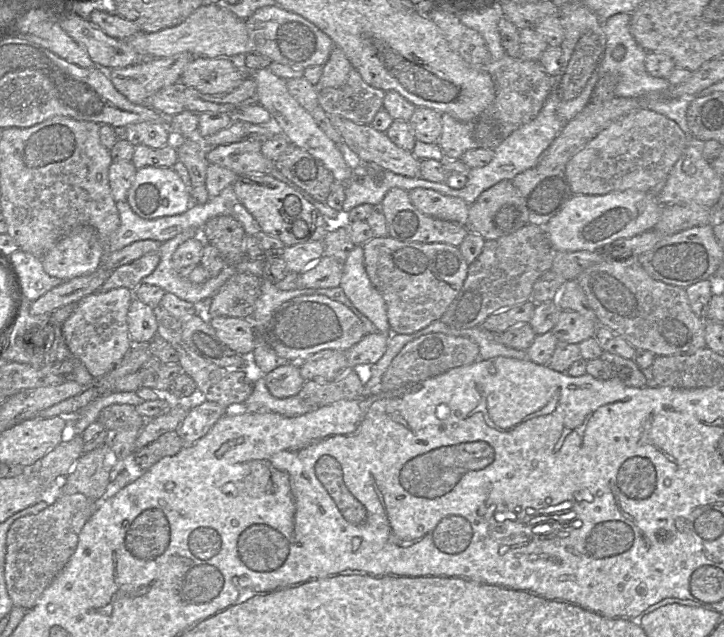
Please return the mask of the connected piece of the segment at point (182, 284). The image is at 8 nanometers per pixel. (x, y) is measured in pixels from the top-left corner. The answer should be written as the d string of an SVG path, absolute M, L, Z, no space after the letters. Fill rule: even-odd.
M189 228L184 232L176 235L174 238L163 242L158 250L160 261L155 270L148 276L142 279L142 283L158 286L165 292L172 293L182 300L193 303L199 307L200 303L206 298L212 298L214 294L230 279L233 275L238 273L250 273L258 278L263 277L263 258L256 260L242 259L236 264L227 264L216 277L209 278L202 284L191 282L188 278L181 276L173 267L172 256L179 245L186 240L201 235L201 230Z

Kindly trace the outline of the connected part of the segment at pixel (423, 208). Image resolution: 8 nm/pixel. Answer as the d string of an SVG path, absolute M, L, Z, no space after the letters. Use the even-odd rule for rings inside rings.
M423 188L409 191L409 198L412 204L425 215L463 226L467 224L469 205L461 198Z

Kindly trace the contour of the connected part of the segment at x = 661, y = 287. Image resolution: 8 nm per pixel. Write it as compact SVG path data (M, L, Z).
M638 256L593 264L578 277L588 303L595 312L598 326L605 326L635 349L647 350L657 356L691 355L706 347L706 321L691 310L685 288L666 284L652 278L642 267Z

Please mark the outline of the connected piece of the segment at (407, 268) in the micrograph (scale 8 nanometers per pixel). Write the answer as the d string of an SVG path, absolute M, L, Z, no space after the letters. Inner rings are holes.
M386 236L375 237L362 247L366 273L386 304L390 334L411 334L439 320L467 277L469 264L458 246L402 242Z

